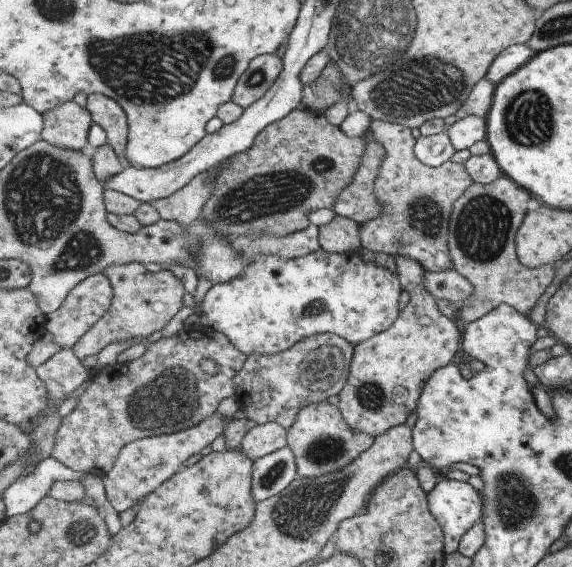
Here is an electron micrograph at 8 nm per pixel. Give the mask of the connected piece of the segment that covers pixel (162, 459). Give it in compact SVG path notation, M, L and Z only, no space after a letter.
M218 412L210 414L198 425L162 436L142 438L128 444L120 452L115 467L102 477L106 497L117 513L130 509L138 499L146 498L148 494L156 491L165 481L168 481L175 473L184 468L184 463L198 455L202 449L212 445L220 435L224 435L226 428L234 421L232 418L224 419Z

